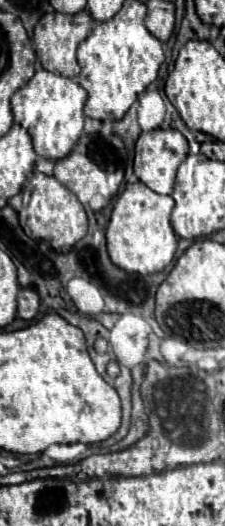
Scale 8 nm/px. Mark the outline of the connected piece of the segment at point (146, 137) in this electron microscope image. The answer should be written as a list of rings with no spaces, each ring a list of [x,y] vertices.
[[[155,129],[141,133],[135,145],[135,161],[133,161],[133,171],[135,175],[155,193],[159,195],[171,195],[173,183],[175,183],[175,173],[179,163],[189,155],[189,145],[187,139],[177,131],[177,129]]]

